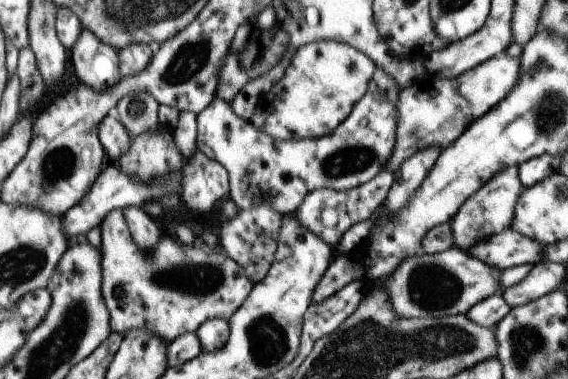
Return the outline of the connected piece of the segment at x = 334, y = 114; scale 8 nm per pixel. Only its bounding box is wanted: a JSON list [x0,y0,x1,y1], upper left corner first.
[249,41,375,140]

